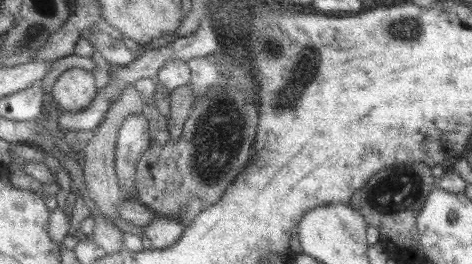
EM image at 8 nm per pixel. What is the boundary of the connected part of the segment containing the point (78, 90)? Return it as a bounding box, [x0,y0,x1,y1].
[52,67,100,114]

